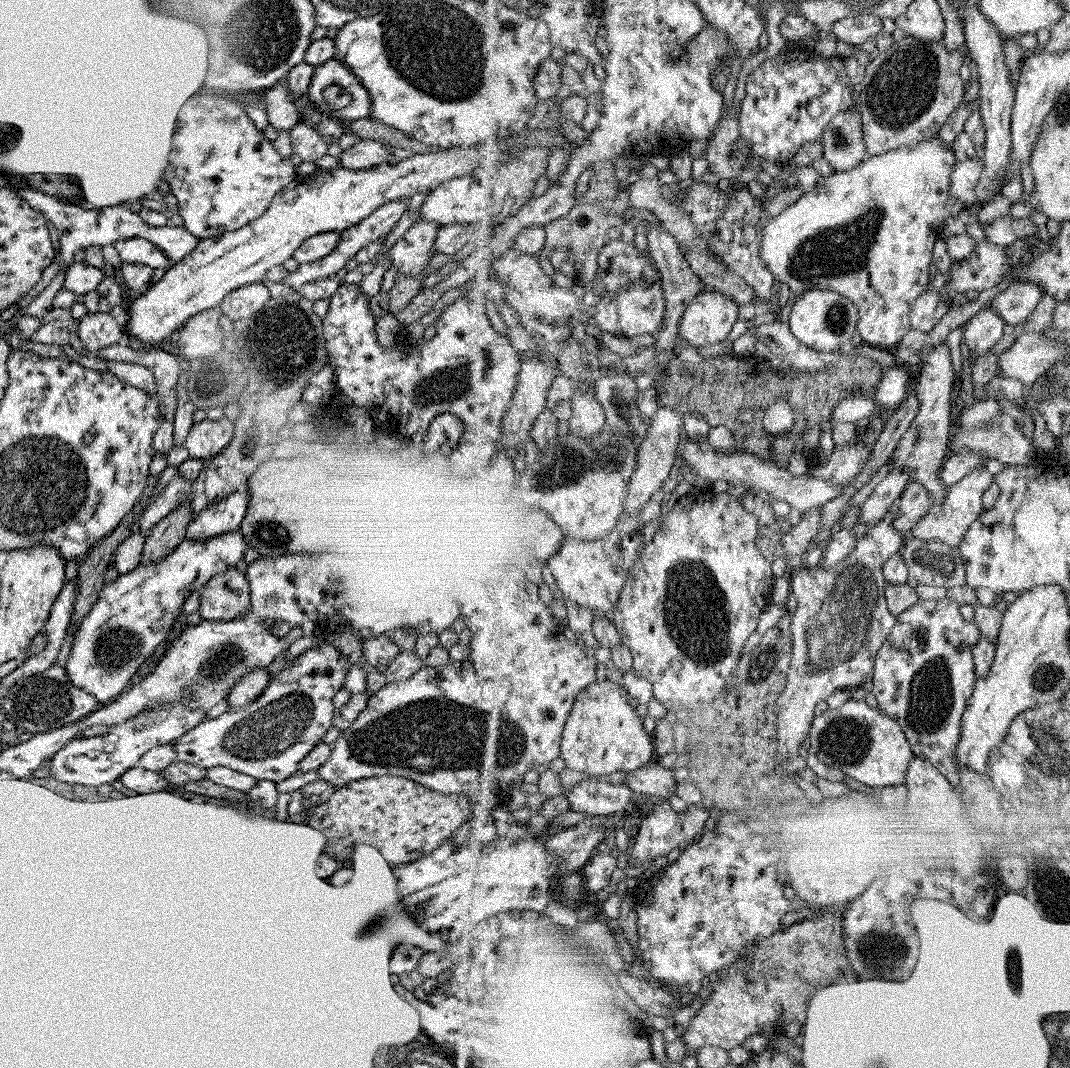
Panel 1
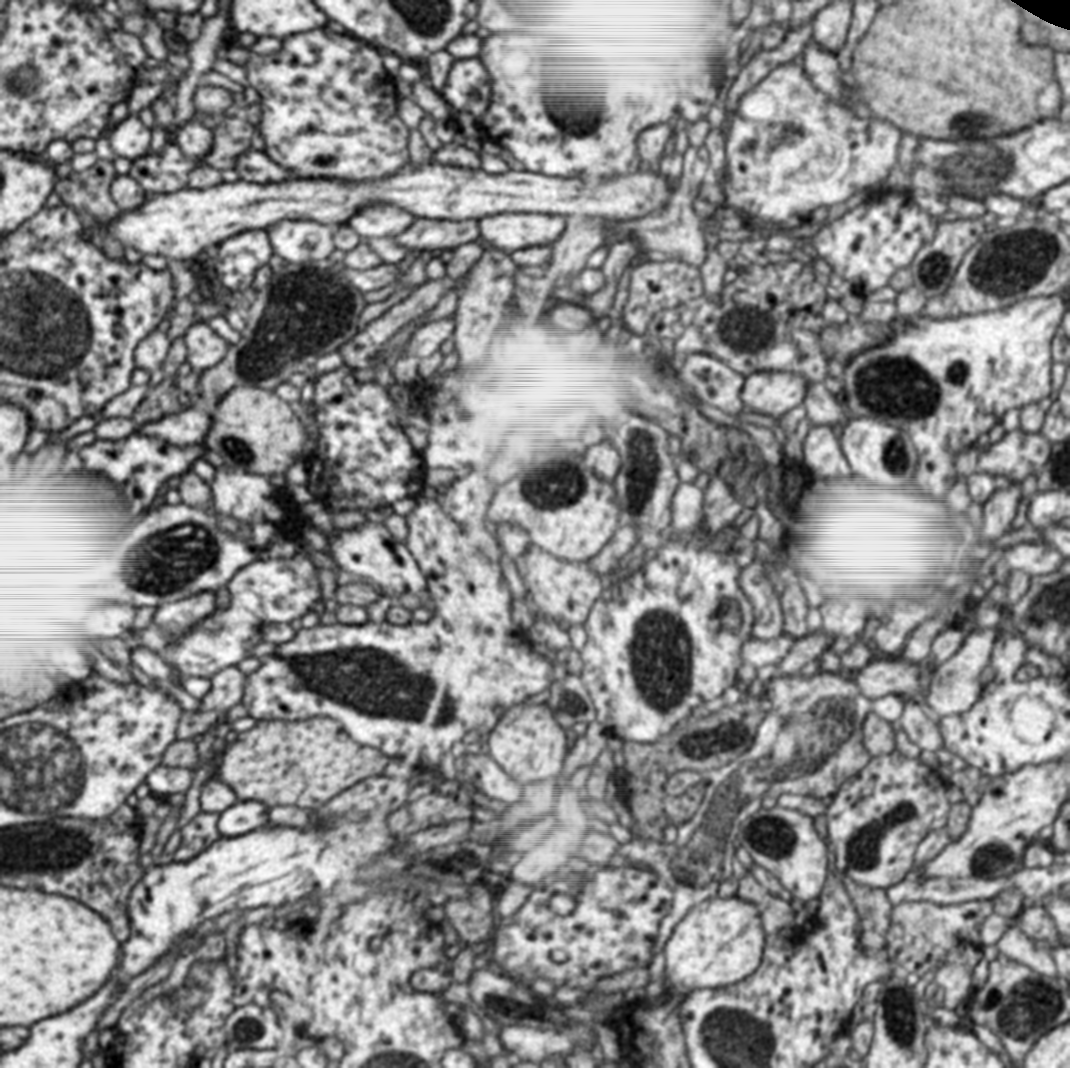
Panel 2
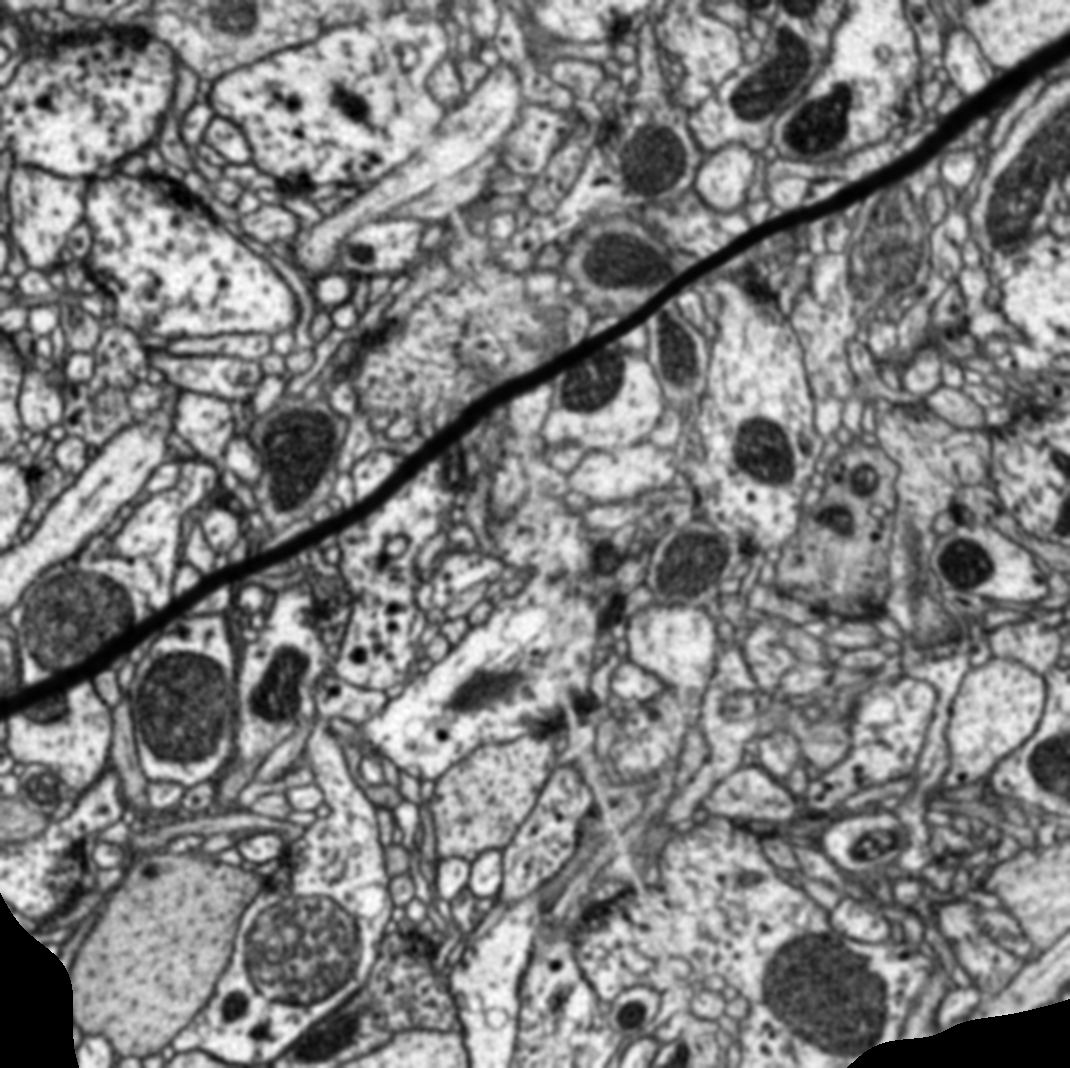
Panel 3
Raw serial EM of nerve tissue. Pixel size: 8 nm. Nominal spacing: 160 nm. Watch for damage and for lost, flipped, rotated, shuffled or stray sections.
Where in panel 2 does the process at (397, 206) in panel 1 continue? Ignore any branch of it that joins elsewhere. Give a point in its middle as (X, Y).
(429, 235)

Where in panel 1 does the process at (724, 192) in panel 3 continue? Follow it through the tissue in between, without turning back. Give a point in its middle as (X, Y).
(710, 318)

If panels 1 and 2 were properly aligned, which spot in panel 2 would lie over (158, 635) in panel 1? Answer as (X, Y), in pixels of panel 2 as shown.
(127, 505)

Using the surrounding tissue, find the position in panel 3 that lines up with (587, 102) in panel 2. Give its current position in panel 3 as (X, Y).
(362, 87)

